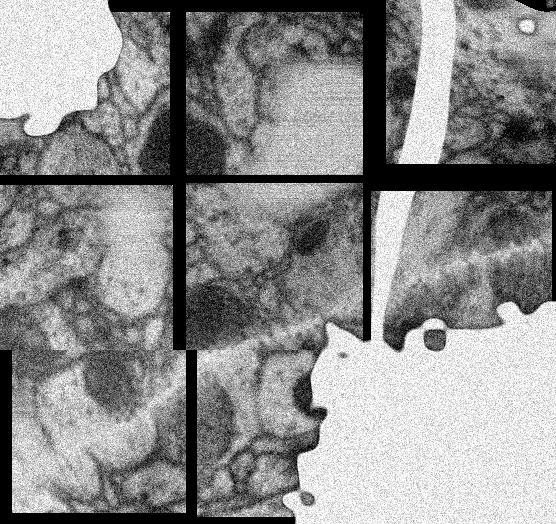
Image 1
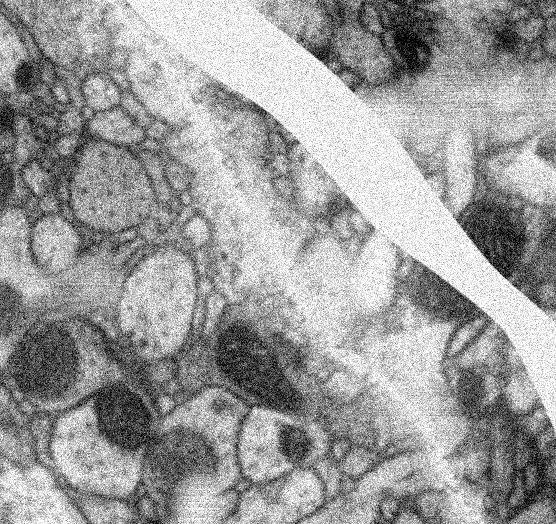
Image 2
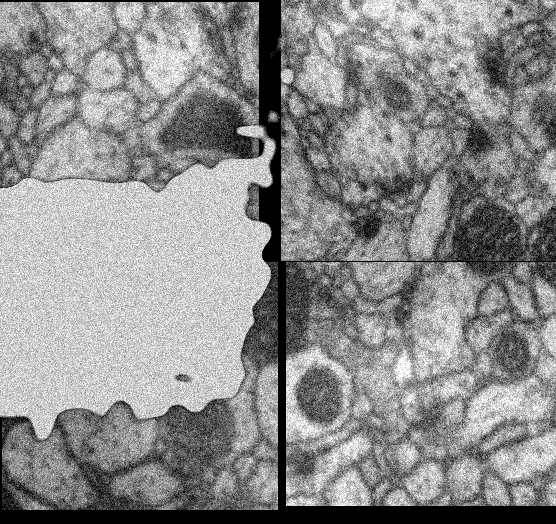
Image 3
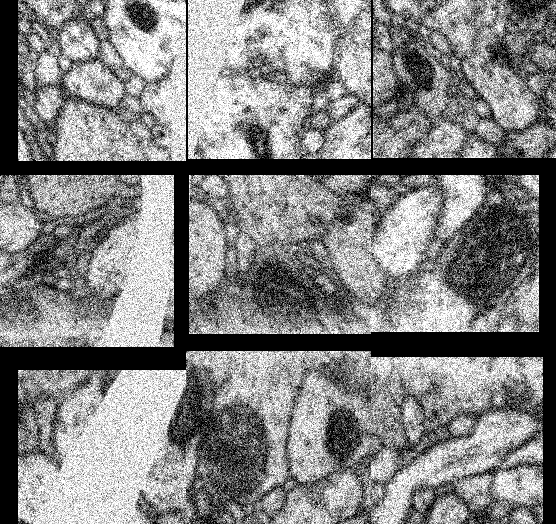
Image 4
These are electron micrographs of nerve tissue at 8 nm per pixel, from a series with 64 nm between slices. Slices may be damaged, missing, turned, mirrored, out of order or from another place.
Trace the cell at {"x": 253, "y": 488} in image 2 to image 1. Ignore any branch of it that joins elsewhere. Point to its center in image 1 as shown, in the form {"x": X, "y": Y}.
{"x": 271, "y": 476}

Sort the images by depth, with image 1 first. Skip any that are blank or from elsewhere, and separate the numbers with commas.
1, 3, 4, 2

